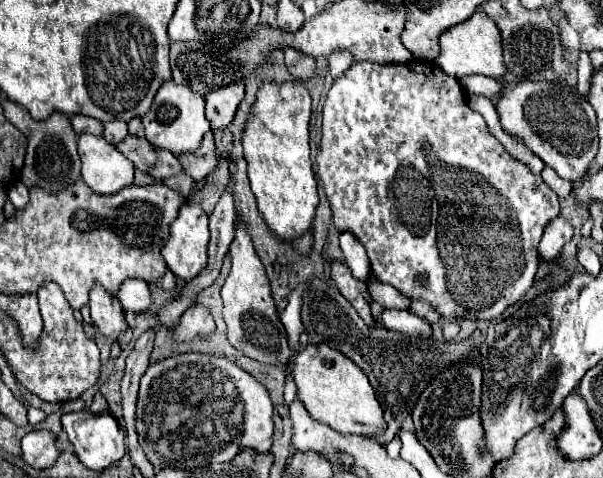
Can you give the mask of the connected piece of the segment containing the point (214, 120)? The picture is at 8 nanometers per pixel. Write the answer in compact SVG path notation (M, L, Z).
M238 80L226 86L214 88L204 98L206 98L206 118L210 120L214 130L220 130L234 120L236 108L244 98L244 82Z

